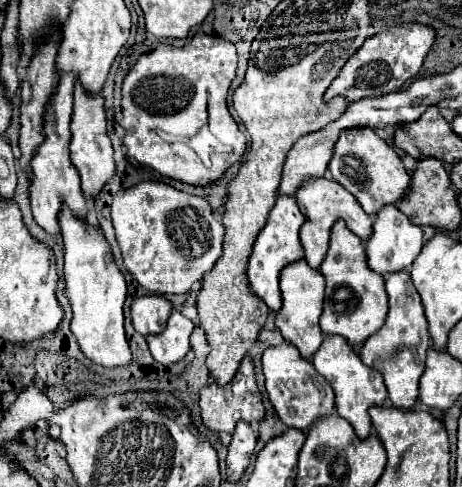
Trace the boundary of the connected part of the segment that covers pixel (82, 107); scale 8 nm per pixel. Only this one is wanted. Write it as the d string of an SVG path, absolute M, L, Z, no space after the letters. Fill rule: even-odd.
M76 80L76 86L74 86L74 114L72 114L70 130L72 130L70 160L76 166L76 170L80 172L84 194L96 198L100 194L100 190L104 188L104 184L110 182L112 176L116 174L116 164L114 164L114 158L112 158L114 150L112 150L110 138L106 136L104 98L100 94L94 94L94 98L90 98L90 94L86 94L82 90L82 84L78 80Z

